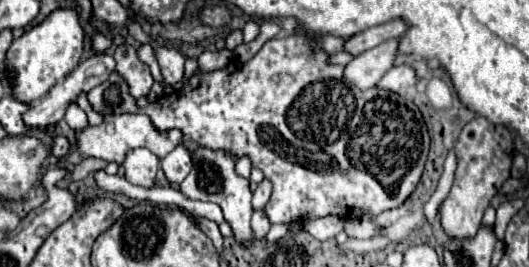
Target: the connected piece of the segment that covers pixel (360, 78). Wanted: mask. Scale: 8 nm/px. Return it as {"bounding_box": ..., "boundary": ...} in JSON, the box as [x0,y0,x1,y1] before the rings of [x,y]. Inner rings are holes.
{"bounding_box":[344,38,398,90],"boundary":[[[392,38],[378,44],[376,48],[362,52],[360,56],[356,56],[346,64],[344,78],[354,86],[358,86],[360,90],[376,86],[378,80],[392,68],[396,58],[396,48],[398,48],[398,40]]]}

